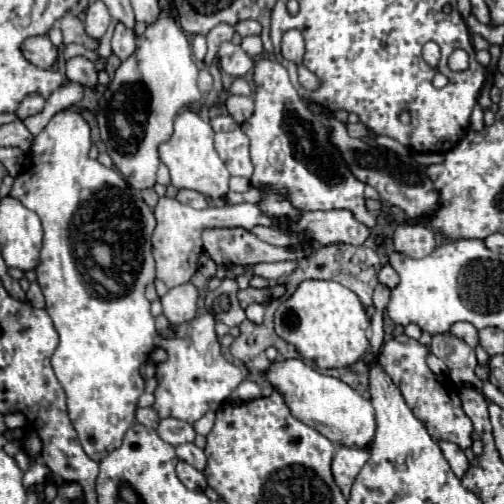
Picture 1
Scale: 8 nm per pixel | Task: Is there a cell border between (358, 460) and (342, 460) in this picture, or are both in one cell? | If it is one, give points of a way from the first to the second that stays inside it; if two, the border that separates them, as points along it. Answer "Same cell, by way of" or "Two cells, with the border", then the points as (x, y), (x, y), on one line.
Same cell, by way of (350, 460)

